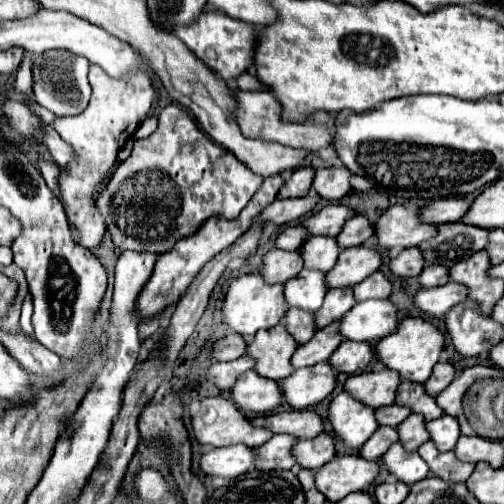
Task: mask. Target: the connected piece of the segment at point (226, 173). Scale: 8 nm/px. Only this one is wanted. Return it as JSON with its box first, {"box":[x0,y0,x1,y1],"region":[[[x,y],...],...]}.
{"box":[96,104,262,256],"region":[[[170,104],[158,114],[156,132],[148,138],[136,140],[130,158],[116,166],[102,192],[96,196],[96,208],[102,214],[112,242],[118,250],[152,252],[160,256],[170,252],[178,240],[192,236],[212,216],[234,220],[254,196],[262,180],[262,176],[254,174],[224,146],[208,140],[200,132],[194,118],[186,112],[186,108]]]}

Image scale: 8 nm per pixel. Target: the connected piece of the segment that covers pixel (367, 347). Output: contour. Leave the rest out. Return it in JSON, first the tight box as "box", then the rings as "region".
{"box":[328,340,374,374],"region":[[[346,340],[346,342],[342,342],[342,346],[330,356],[328,362],[330,362],[338,372],[354,374],[354,372],[366,370],[372,360],[374,360],[374,348],[372,348],[370,342]]]}

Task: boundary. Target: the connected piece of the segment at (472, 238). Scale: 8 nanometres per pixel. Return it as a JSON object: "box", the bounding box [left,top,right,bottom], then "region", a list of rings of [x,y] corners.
{"box":[420,222,490,266],"region":[[[448,222],[438,226],[438,236],[420,244],[426,264],[454,266],[464,258],[470,258],[472,252],[484,250],[488,244],[490,230],[480,226],[470,226],[464,222]]]}

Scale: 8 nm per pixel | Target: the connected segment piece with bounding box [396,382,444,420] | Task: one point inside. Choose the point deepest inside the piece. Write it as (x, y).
(412, 394)

